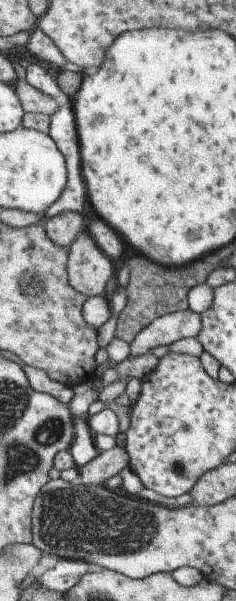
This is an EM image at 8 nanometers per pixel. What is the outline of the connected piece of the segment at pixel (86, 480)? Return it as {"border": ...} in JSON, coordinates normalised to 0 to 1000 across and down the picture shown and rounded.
{"border":[[[492,740],[475,749],[424,752],[415,762],[331,782],[347,807],[436,810],[462,795],[500,792],[538,777],[551,777],[551,757],[530,745]]]}

